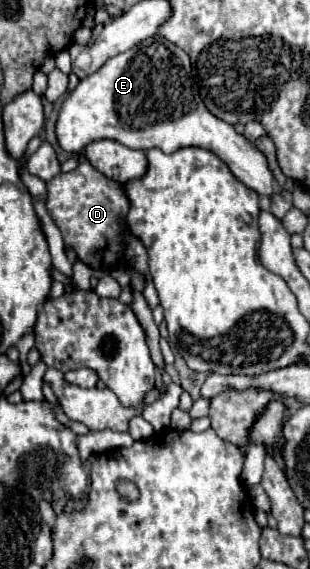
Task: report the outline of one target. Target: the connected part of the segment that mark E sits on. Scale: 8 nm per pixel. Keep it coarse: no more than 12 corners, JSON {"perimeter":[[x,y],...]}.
{"perimeter":[[154,37],[108,59],[60,109],[96,139],[216,153],[274,195],[264,153],[206,109],[188,55]]}

